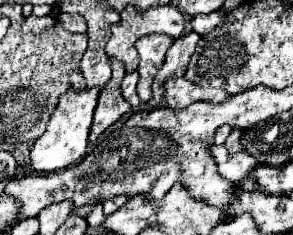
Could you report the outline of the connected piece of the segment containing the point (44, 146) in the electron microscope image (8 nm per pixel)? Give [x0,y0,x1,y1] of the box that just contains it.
[32,87,100,173]

